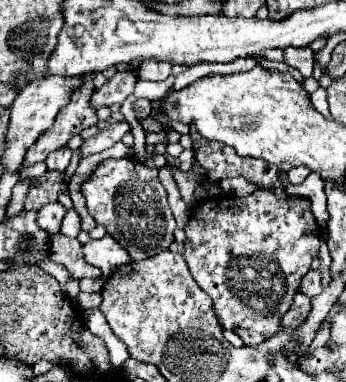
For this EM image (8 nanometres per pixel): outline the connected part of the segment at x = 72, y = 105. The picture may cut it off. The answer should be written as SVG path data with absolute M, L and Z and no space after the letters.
M93 73L85 75L85 83L73 93L69 105L65 105L65 109L61 109L61 113L57 115L55 123L51 125L51 129L47 129L29 149L25 155L25 161L19 169L25 171L31 165L45 161L45 157L53 151L53 149L61 149L61 145L65 145L73 135L77 135L79 131L83 131L85 127L97 125L97 115L95 111L89 107L89 99L93 93Z

